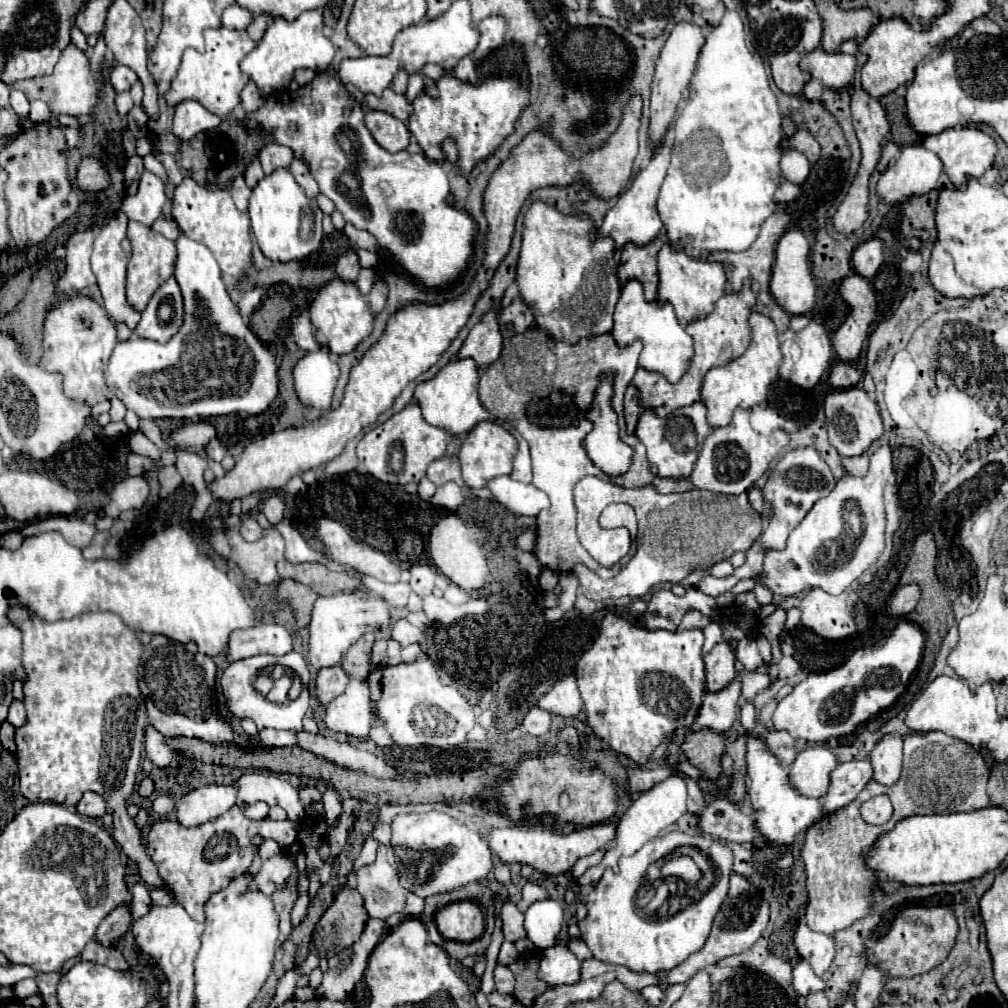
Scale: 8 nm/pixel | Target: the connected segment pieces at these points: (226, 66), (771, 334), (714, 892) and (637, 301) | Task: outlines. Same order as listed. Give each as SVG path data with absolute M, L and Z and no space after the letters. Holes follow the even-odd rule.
M227 27L215 29L215 37L209 43L205 53L197 53L195 49L187 49L183 53L183 61L171 81L171 89L165 93L165 101L169 107L175 107L183 99L195 99L203 103L203 107L207 107L211 113L227 117L241 105L241 91L249 83L249 75L241 71L239 63L247 57L249 51L255 49L257 43L247 35L247 31L235 31Z
M753 313L751 325L753 325L753 341L751 341L751 347L747 349L747 353L743 357L731 361L729 365L725 365L723 369L713 367L705 375L705 381L701 387L701 397L703 397L703 403L707 405L707 421L711 427L729 425L733 411L739 407L751 409L751 407L763 403L767 399L771 381L779 373L779 365L783 361L783 351L781 351L781 341L779 341L775 323L761 313Z
M673 831L659 839L653 839L653 841L645 843L635 855L619 859L617 873L613 873L613 869L607 869L603 873L601 881L589 893L587 903L585 903L589 913L583 921L579 921L583 941L587 943L587 947L591 947L593 957L599 961L623 965L623 967L631 969L633 973L653 973L653 975L657 975L661 971L669 973L679 963L683 963L691 953L699 951L705 945L705 941L711 933L713 919L715 919L721 903L727 897L731 869L733 869L733 851L725 843L721 843L709 835L703 835L703 833L689 835L689 833ZM683 843L691 843L691 847L703 847L703 851L707 851L707 855L711 855L711 859L715 859L715 863L719 863L719 883L715 883L715 887L711 891L707 891L707 895L703 895L701 901L694 901L683 911L679 911L679 915L655 920L637 915L635 891L640 888L643 878L646 876L647 867L651 863L663 859L663 855L667 851L673 851L675 847L681 847Z
M631 279L623 285L621 297L615 309L615 325L611 335L615 335L617 343L633 343L635 339L643 341L643 351L639 357L639 365L647 367L651 371L663 373L671 383L677 383L685 371L691 367L693 361L693 339L687 335L687 331L679 325L677 315L673 311L671 303L659 303L651 301L647 303L643 297L643 285L637 279Z

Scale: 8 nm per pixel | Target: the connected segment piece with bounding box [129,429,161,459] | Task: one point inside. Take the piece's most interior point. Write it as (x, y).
(138, 442)

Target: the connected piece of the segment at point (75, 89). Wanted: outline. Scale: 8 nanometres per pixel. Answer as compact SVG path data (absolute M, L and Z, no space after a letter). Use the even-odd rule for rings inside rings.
M69 43L61 55L61 59L55 65L55 71L49 77L35 77L35 79L23 79L19 83L13 83L15 89L23 91L27 99L41 99L49 105L53 115L71 115L71 117L85 117L93 111L97 103L97 85L93 85L93 75L89 69L89 61L85 53ZM41 91L41 95L37 95Z

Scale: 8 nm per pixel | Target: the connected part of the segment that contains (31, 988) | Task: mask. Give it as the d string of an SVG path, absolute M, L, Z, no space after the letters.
M23 979L19 981L15 987L13 987L17 999L25 999L29 995L35 995L37 993L37 987L35 987L35 981L33 979Z

